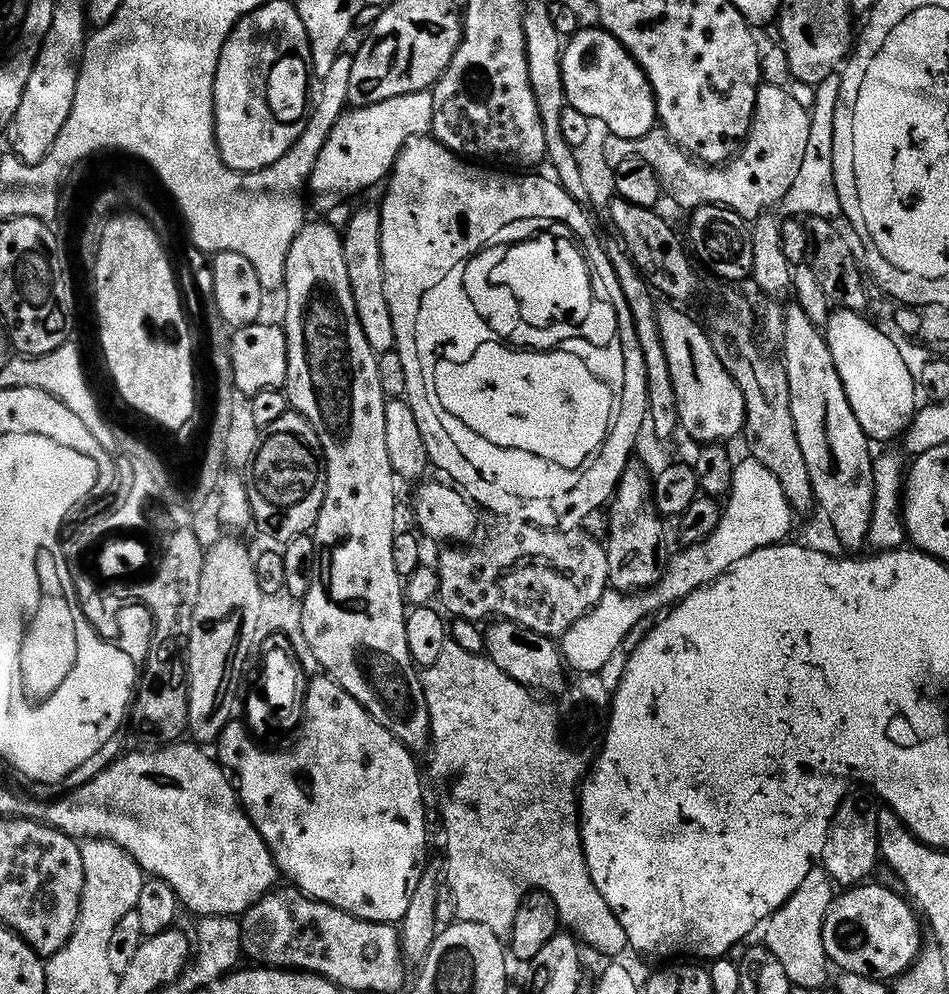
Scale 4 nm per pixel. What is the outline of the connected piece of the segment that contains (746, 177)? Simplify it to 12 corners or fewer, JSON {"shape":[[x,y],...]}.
{"shape":[[756,89],[752,129],[725,168],[699,168],[667,135],[643,159],[687,210],[755,221],[794,180],[809,109]]}

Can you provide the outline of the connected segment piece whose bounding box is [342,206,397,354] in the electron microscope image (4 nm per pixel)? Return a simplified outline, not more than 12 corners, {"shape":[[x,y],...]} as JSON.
{"shape":[[380,208],[343,229],[362,330],[377,354],[396,348],[387,305]]}

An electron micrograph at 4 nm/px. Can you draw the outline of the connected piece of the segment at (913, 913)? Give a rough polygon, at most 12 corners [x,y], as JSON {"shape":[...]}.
{"shape":[[864,882],[824,918],[829,961],[899,977],[919,955],[917,909]]}

